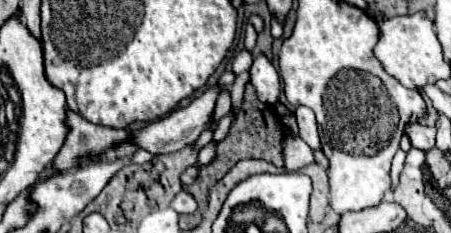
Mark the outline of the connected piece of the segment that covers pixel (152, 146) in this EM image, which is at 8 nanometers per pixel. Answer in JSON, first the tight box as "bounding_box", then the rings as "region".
{"bounding_box":[130,87,220,155],"region":[[[210,87],[208,91],[204,91],[200,97],[196,97],[188,107],[182,107],[178,111],[172,111],[170,115],[162,117],[160,121],[154,121],[150,125],[144,125],[140,129],[132,129],[130,131],[130,141],[138,147],[138,149],[144,149],[152,155],[164,155],[164,153],[174,153],[174,151],[180,151],[184,149],[186,145],[192,145],[198,135],[206,129],[206,123],[210,121],[210,115],[214,113],[214,107],[216,107],[216,99],[218,99],[218,93],[220,93],[220,87]]]}

